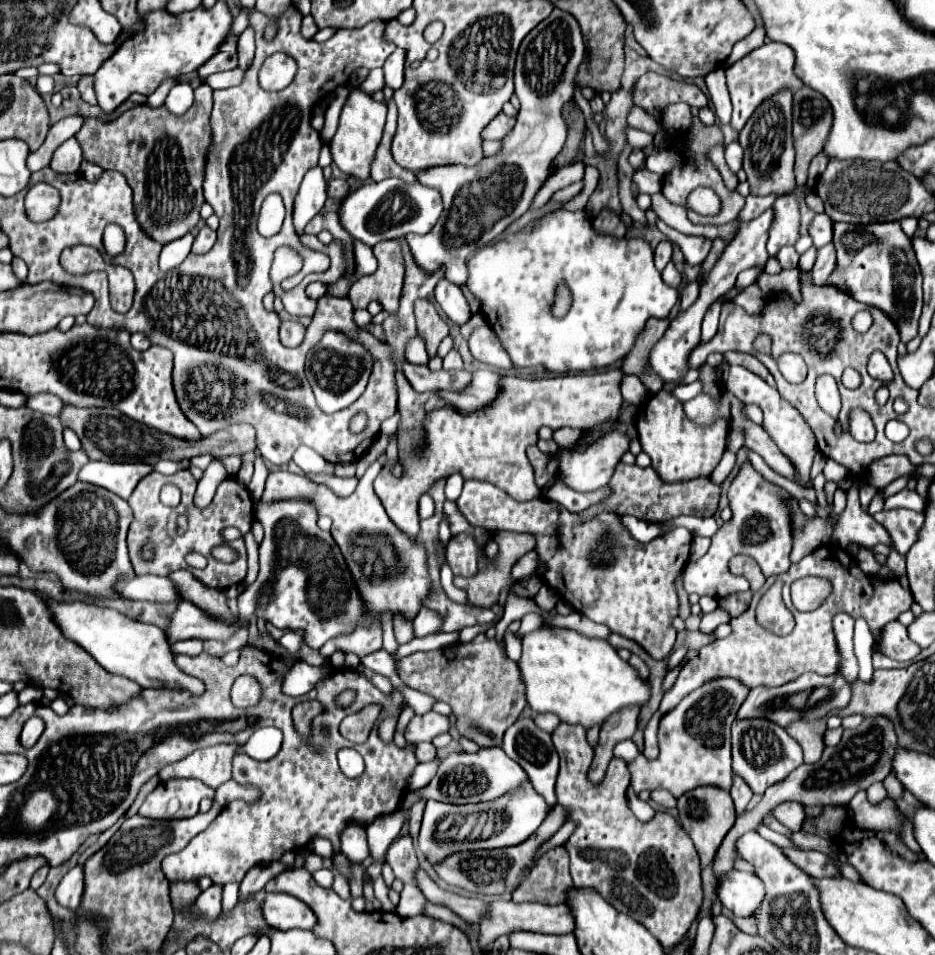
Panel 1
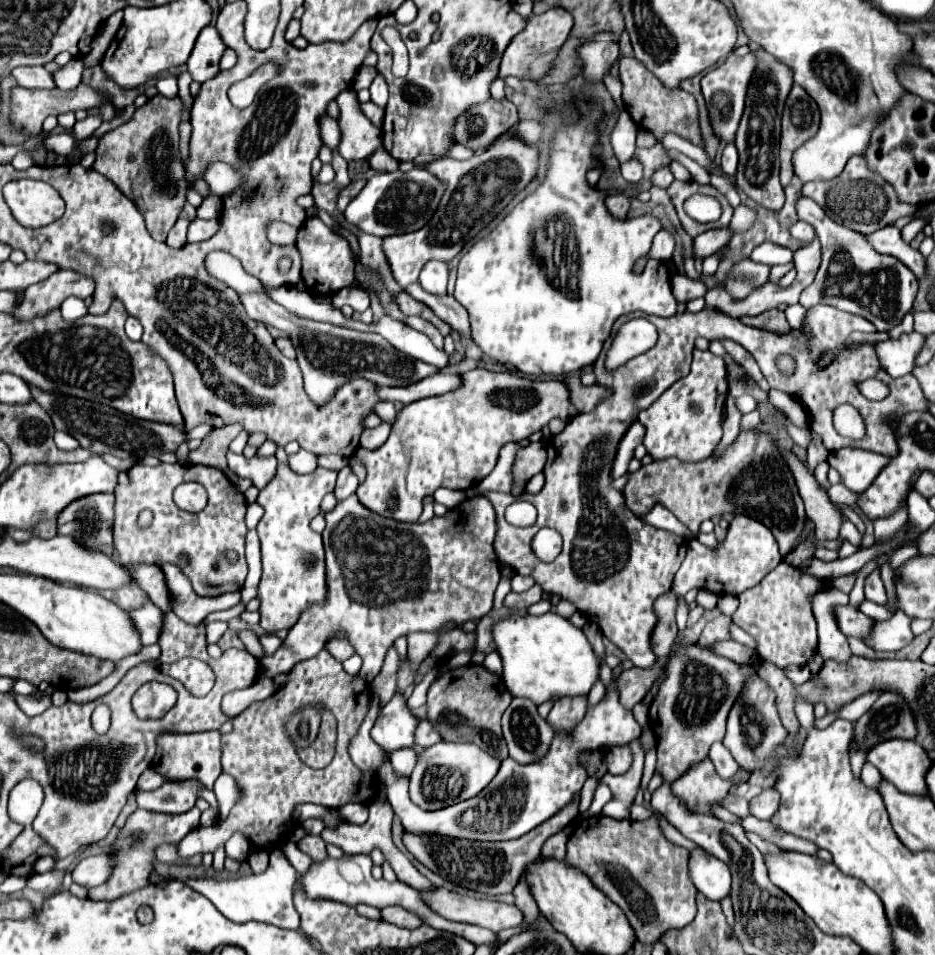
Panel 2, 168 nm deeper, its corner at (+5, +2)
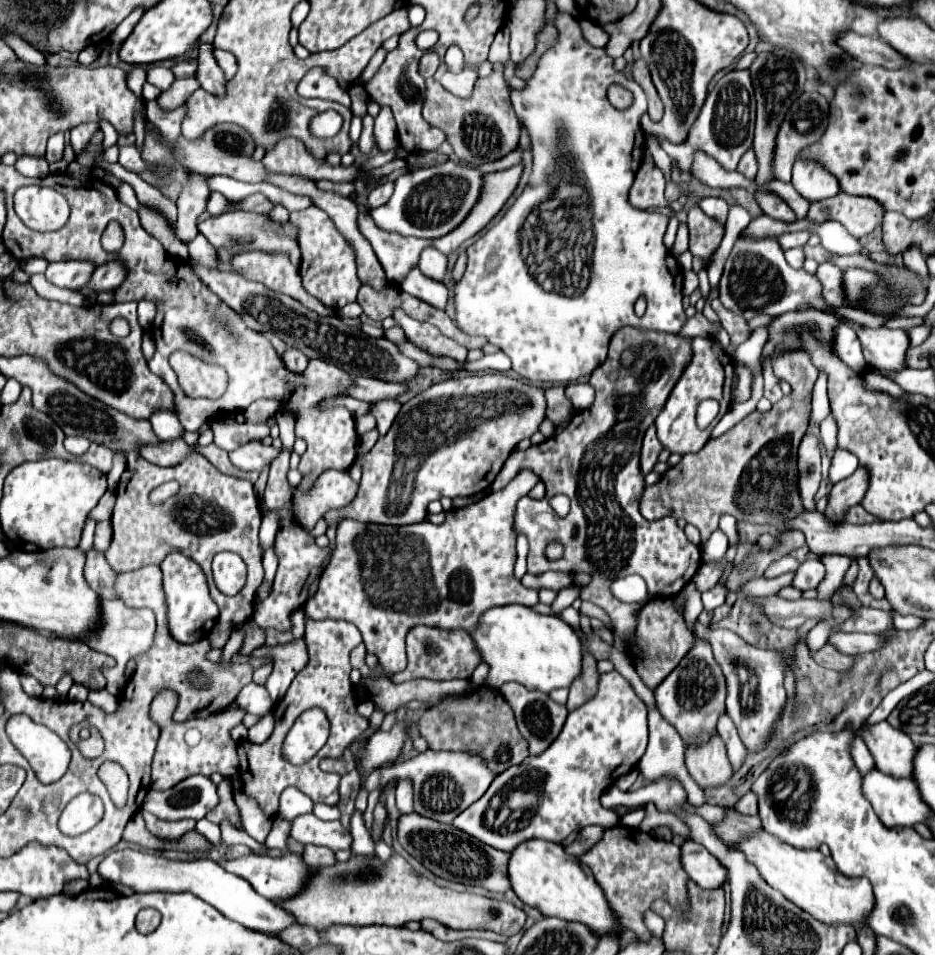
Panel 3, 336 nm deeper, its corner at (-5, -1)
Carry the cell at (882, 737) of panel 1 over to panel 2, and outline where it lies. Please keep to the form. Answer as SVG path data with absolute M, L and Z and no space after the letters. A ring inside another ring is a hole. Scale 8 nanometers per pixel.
M885 692L877 698L869 712L865 712L853 726L853 738L863 752L869 752L875 744L891 738L915 738L915 722L901 696Z

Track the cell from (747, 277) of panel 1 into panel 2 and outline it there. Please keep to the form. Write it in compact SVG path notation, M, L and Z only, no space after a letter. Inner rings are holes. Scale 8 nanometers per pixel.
M763 242L753 250L751 260L759 262L759 264L767 264L767 266L789 264L789 262L793 262L793 252L785 246L777 246L773 242Z

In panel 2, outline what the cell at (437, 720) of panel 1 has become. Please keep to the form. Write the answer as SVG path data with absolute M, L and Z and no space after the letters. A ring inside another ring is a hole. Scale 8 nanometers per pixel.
M393 696L381 710L371 730L371 738L387 752L393 752L397 748L413 746L417 726L419 726L419 718L407 708L407 702L395 700Z

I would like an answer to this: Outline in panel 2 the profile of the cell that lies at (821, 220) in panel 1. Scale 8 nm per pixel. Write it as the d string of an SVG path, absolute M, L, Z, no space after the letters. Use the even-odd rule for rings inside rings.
M797 222L797 224L791 226L791 236L795 240L801 240L801 242L807 244L807 242L811 242L815 238L815 230L807 222Z

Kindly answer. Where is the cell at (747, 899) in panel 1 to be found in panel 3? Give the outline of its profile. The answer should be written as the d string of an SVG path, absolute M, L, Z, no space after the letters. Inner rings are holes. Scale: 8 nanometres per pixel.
M685 841L681 847L681 867L703 889L717 889L725 883L727 871L725 867L699 843Z

